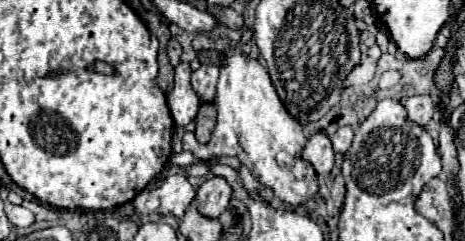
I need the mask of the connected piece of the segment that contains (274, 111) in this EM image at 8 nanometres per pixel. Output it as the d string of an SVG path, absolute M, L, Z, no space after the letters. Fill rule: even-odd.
M199 34L193 40L193 48L215 50L223 56L215 95L219 114L209 144L200 144L194 132L186 131L183 150L189 150L201 160L209 160L211 156L237 156L263 186L275 192L279 200L293 206L309 200L317 192L317 176L313 166L301 158L307 138L303 134L303 126L293 120L281 104L265 66L257 58L237 50L229 36L211 38Z

